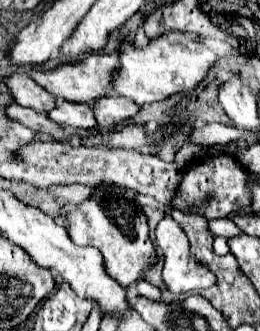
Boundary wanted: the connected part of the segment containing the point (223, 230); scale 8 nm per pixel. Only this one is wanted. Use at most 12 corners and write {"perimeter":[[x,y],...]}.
{"perimeter":[[230,218],[210,220],[208,228],[214,236],[236,236],[240,228]]}

